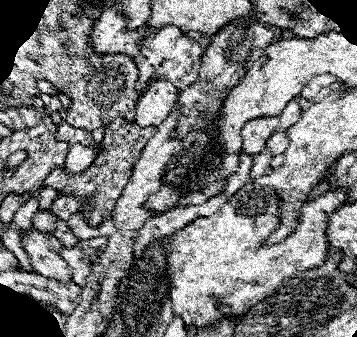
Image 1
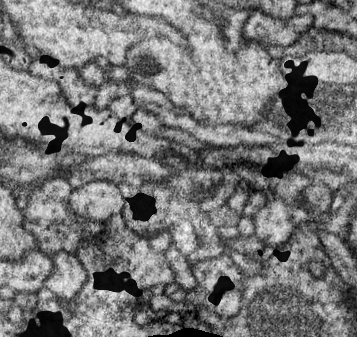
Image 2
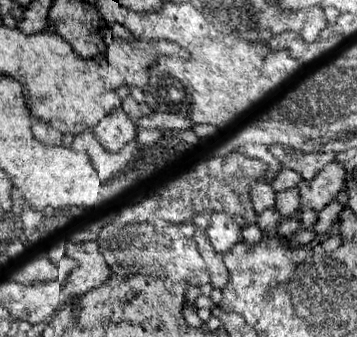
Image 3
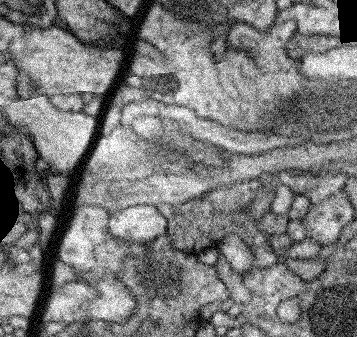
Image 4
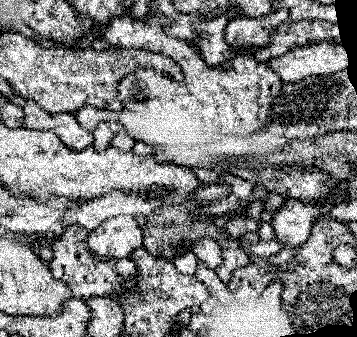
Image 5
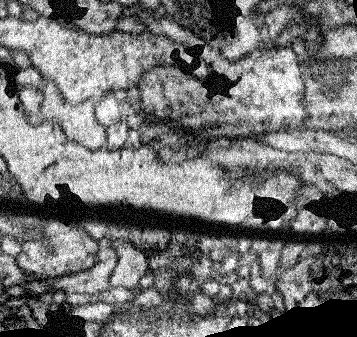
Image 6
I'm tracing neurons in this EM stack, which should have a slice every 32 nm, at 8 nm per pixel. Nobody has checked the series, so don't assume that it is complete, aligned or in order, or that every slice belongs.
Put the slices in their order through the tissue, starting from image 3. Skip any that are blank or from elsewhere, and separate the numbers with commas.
3, 1, 4, 2, 5, 6

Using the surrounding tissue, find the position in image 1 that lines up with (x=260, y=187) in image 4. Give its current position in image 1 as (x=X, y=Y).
(x=101, y=219)

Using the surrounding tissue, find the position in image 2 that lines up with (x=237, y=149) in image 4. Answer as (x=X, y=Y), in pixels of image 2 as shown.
(x=205, y=139)

